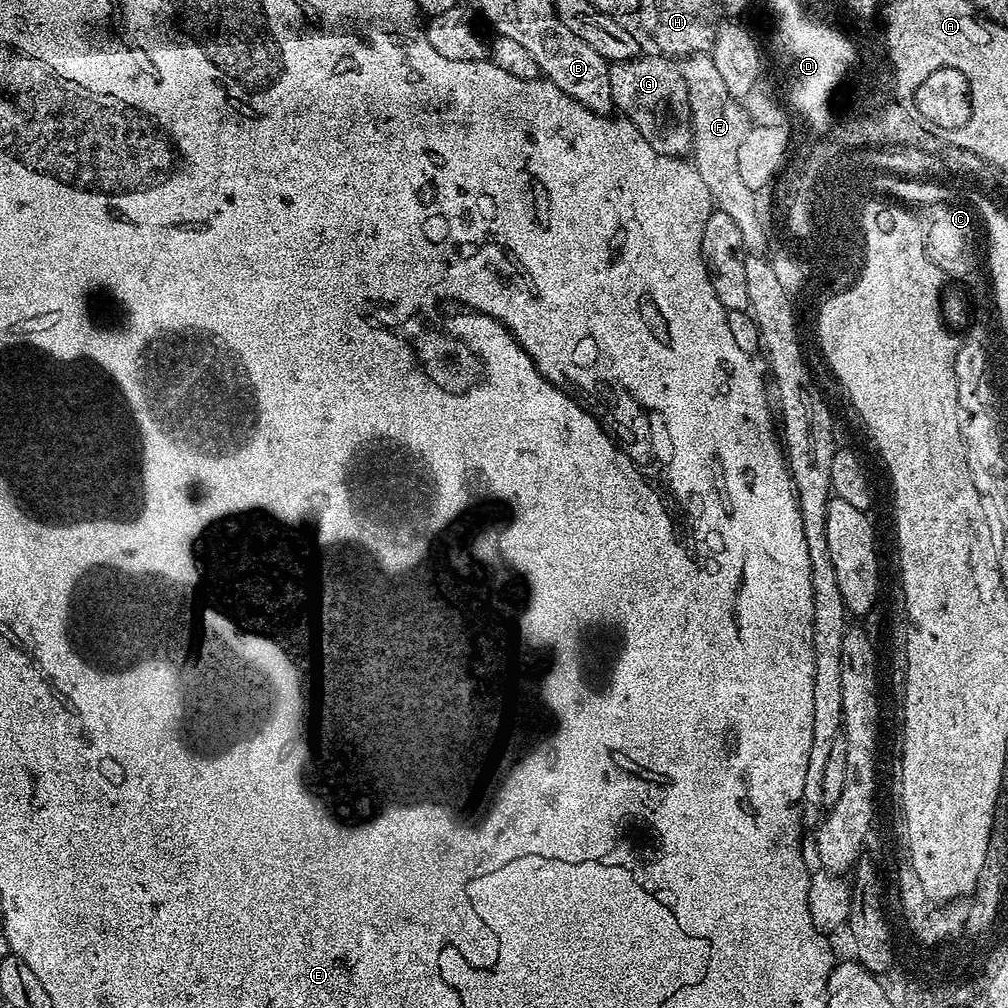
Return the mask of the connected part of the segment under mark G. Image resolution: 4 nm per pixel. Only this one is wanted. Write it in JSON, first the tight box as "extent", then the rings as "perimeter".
{"extent":[608,54,692,157],"perimeter":[[[641,54],[634,60],[608,65],[608,81],[615,111],[628,120],[658,150],[667,156],[687,157],[692,151],[692,125],[688,118],[688,91],[679,67],[663,54]]]}

